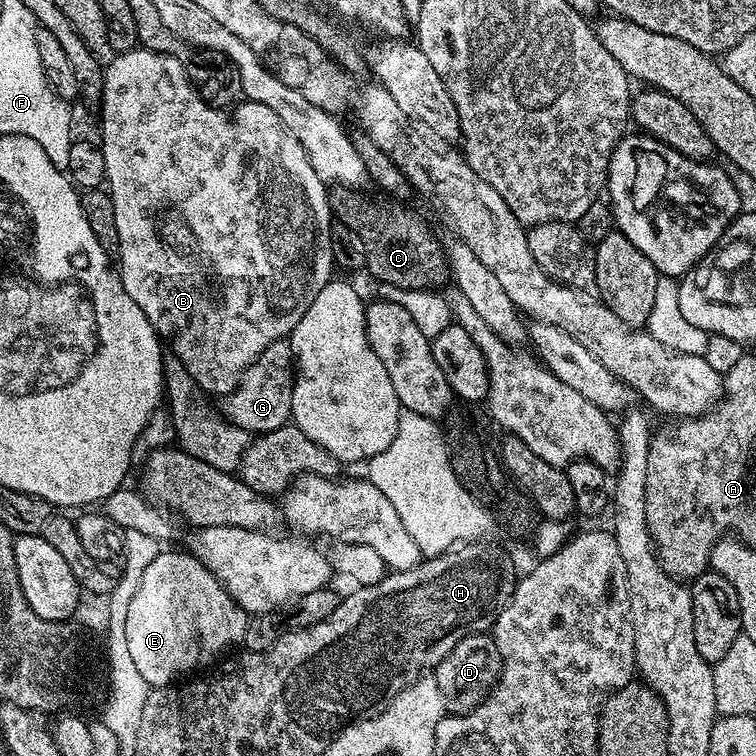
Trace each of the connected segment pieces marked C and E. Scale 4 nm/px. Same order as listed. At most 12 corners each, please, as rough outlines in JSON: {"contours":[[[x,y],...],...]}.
{"contours":[[[337,187],[332,214],[379,283],[448,284],[445,245],[416,212]],[[162,550],[126,610],[163,688],[239,645],[249,613],[191,552]]]}

